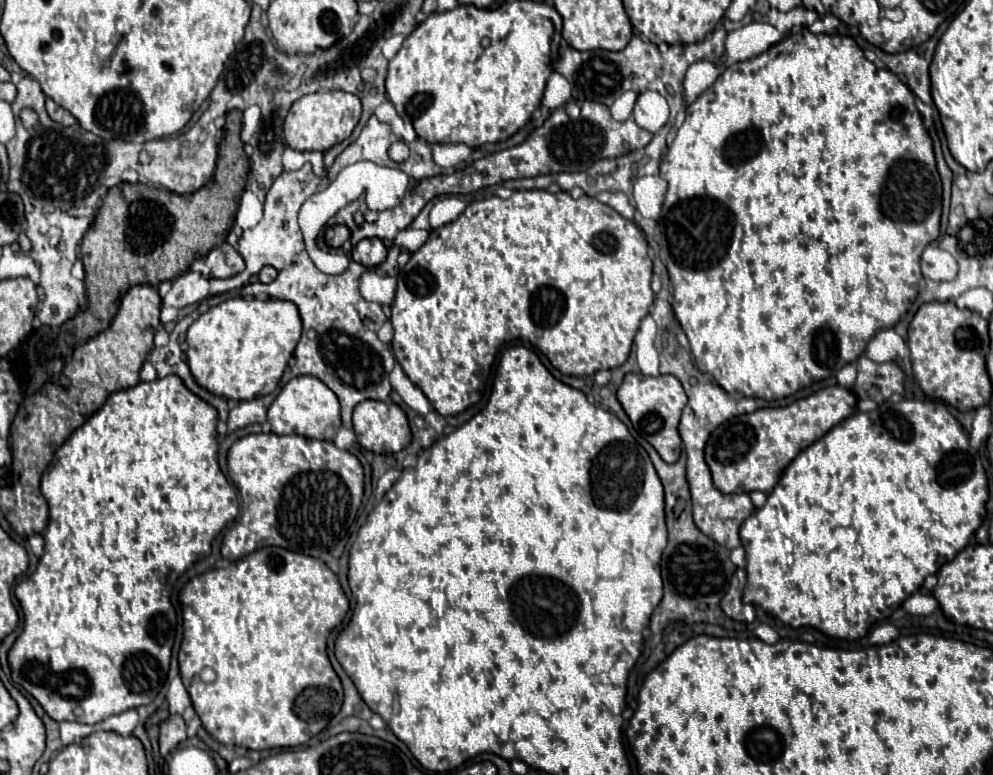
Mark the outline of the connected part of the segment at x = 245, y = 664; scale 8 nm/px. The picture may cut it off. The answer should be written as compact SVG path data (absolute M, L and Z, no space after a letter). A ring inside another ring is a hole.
M267 546L261 550L255 550L253 554L249 554L247 558L241 558L239 562L231 562L227 568L215 568L209 570L205 574L195 576L193 580L189 580L183 586L183 598L179 592L179 602L181 602L181 614L183 614L183 642L179 648L179 672L183 678L183 684L191 696L193 708L197 712L197 716L201 718L203 728L221 744L225 746L245 746L247 750L269 750L269 748L291 748L291 746L299 746L303 742L309 742L315 734L319 734L329 720L339 712L341 702L343 702L343 688L341 682L337 678L337 674L333 672L329 658L327 658L327 636L329 632L341 624L343 616L349 610L349 600L345 598L337 576L327 568L325 562L305 556L305 554L297 554L291 550L283 550L277 546ZM203 668L213 668L217 678L211 684L205 684L199 674Z

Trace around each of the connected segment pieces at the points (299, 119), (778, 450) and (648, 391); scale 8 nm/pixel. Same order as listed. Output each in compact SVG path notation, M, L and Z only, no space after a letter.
M329 90L329 92L315 92L299 98L293 102L285 124L283 136L289 148L293 150L319 150L325 152L331 146L349 138L353 128L361 118L361 100L355 94L343 90Z
M827 386L807 398L799 398L787 406L761 408L751 414L735 416L711 432L705 446L705 462L711 470L713 484L723 494L743 494L761 490L769 494L779 482L787 464L809 444L827 434L843 418L857 410L857 398L849 388Z
M627 374L617 390L617 400L621 402L639 436L643 436L665 462L675 462L681 454L681 438L677 432L677 424L681 418L681 410L687 404L687 394L681 382L669 374L655 378L643 374Z

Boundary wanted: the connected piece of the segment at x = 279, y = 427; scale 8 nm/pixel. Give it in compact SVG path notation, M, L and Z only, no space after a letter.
M295 376L283 386L279 396L269 406L267 422L271 424L271 432L275 432L275 434L299 434L305 438L333 440L341 426L339 400L315 376Z

